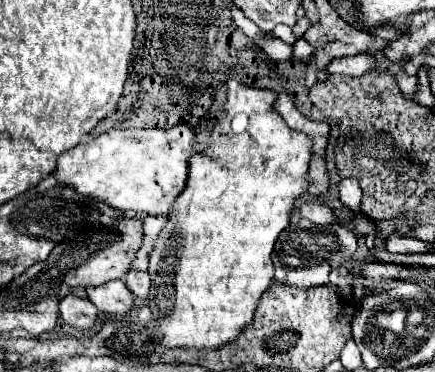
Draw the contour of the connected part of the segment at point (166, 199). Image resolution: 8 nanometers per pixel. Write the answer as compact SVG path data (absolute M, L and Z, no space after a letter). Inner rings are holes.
M179 124L171 130L109 130L97 136L93 142L79 144L73 150L61 154L53 176L59 184L73 188L83 198L109 204L117 210L167 216L173 206L171 202L177 198L177 194L183 190L183 184L187 182L187 158L193 154L193 142L195 134L185 124Z

